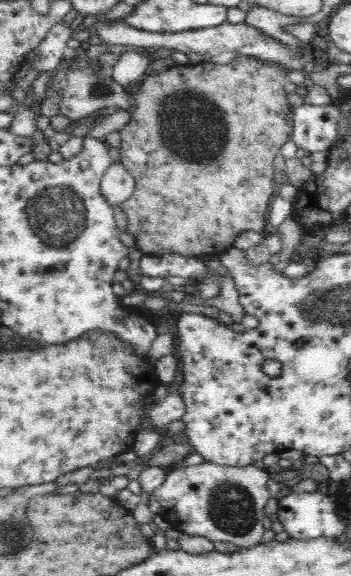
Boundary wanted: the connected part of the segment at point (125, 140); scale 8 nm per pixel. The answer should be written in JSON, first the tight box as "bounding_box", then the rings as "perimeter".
{"bounding_box":[119,57,293,256],"perimeter":[[[237,57],[229,64],[213,64],[201,62],[194,65],[180,65],[171,67],[166,73],[150,73],[137,84],[134,104],[136,109],[131,112],[132,118],[119,131],[121,134],[120,152],[121,163],[125,165],[129,174],[136,178],[136,192],[130,200],[126,200],[121,207],[126,215],[127,231],[135,238],[135,246],[144,255],[182,254],[182,256],[221,256],[224,250],[232,248],[236,236],[244,230],[254,230],[264,236],[270,197],[274,192],[275,170],[272,161],[278,154],[280,147],[291,140],[293,126],[286,121],[290,104],[285,85],[289,81],[289,73],[278,66],[267,64],[266,61],[256,60],[254,57]]]}

